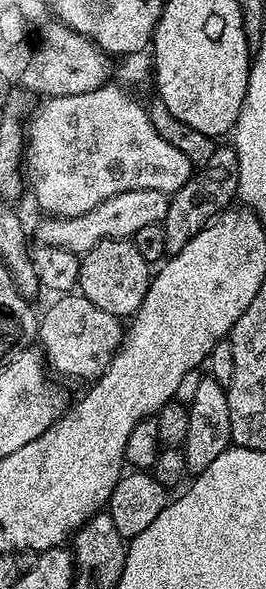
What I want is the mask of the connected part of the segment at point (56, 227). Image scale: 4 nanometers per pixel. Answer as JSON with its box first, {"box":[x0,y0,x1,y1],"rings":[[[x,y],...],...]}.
{"box":[38,189,169,255],"rings":[[[134,189],[117,193],[92,209],[91,212],[70,218],[43,217],[38,234],[43,243],[68,249],[76,255],[83,255],[103,242],[104,239],[131,239],[136,232],[149,224],[164,221],[169,206],[169,195],[155,189]]]}

